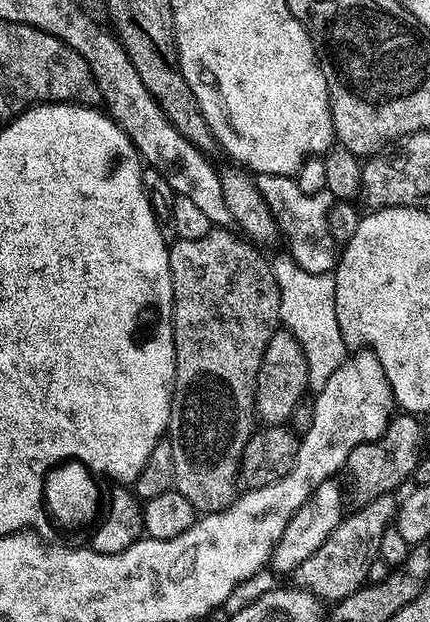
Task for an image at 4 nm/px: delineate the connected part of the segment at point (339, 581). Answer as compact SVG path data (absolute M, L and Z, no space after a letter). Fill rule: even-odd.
M395 493L383 494L370 500L370 504L355 507L341 518L338 528L326 536L326 544L322 544L314 556L302 560L294 575L295 585L311 591L321 600L329 598L332 604L360 589L368 582L370 564L374 564L380 557L382 534L395 523L397 509L398 498Z

